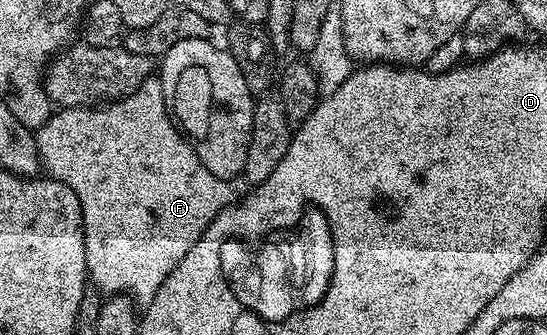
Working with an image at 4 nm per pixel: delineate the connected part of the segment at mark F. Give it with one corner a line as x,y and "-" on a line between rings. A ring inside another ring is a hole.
157,78
143,80
139,88
106,106
59,108
37,129
34,138
42,171
50,179
69,186
77,194
77,202
81,202
87,275
103,294
126,294
136,301
150,301
181,258
205,234
209,222
221,210
239,203
249,188
242,178
222,180
205,170
169,115
163,87

